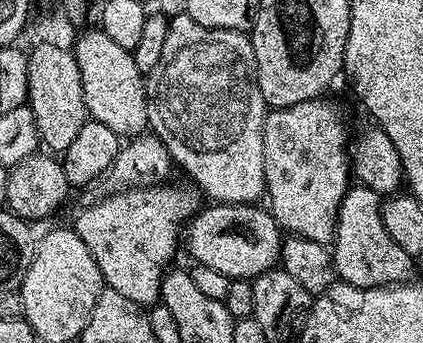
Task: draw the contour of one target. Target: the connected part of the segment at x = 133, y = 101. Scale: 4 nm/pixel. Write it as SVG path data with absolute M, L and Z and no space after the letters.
M103 29L84 31L76 41L74 54L81 71L82 93L87 114L121 137L135 137L149 130L146 113L145 72L138 69L132 52L122 49Z

